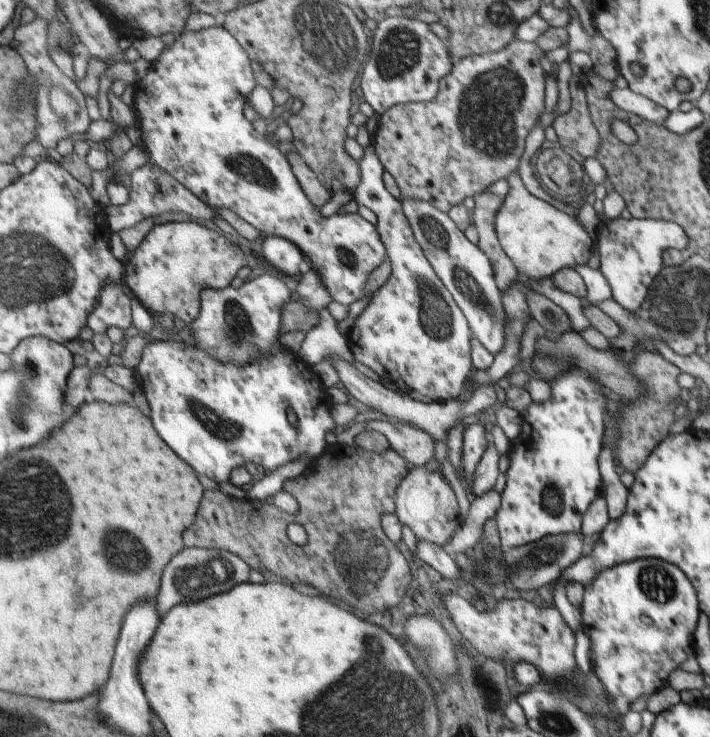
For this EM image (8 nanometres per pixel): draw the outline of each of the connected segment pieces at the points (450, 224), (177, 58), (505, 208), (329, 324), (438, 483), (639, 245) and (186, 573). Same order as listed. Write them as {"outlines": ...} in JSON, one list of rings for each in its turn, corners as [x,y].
{"outlines":[[[[410,199],[401,202],[419,244],[466,314],[469,324],[476,332],[476,338],[490,354],[496,355],[504,348],[503,324],[506,324],[508,316],[504,312],[502,293],[494,280],[494,271],[488,256],[478,248],[478,245],[468,240],[464,231],[456,226],[448,213],[440,212],[424,200]]],[[[220,24],[214,27],[204,28],[204,30],[198,30],[198,32],[178,32],[175,34],[176,39],[173,44],[166,46],[157,60],[151,63],[151,67],[148,70],[148,74],[141,80],[134,79],[133,81],[137,86],[137,106],[139,107],[139,114],[141,115],[142,132],[144,132],[144,145],[143,147],[150,156],[149,162],[152,166],[158,164],[158,168],[166,170],[174,180],[178,180],[181,184],[184,184],[197,197],[202,203],[211,204],[212,206],[224,206],[224,208],[230,208],[232,212],[235,212],[240,218],[246,220],[254,226],[260,232],[264,232],[267,236],[275,236],[280,238],[286,238],[291,240],[300,248],[300,252],[304,252],[304,256],[308,257],[312,262],[312,268],[318,272],[320,280],[322,280],[322,286],[328,290],[331,300],[343,305],[350,305],[352,302],[360,299],[362,296],[362,290],[364,290],[364,284],[366,284],[366,278],[370,276],[372,270],[376,270],[384,258],[386,258],[386,245],[383,243],[382,237],[379,235],[378,226],[372,226],[370,222],[366,222],[362,216],[358,214],[344,214],[344,212],[338,212],[329,217],[324,217],[320,210],[312,204],[310,198],[304,192],[302,186],[299,184],[298,178],[295,176],[294,170],[291,168],[290,162],[287,160],[286,151],[283,148],[273,146],[272,143],[266,141],[264,137],[258,136],[252,122],[248,122],[244,118],[244,102],[248,100],[248,96],[244,94],[250,94],[254,87],[259,83],[257,76],[251,67],[251,57],[247,52],[247,49],[243,47],[236,40],[228,29],[225,29]]],[[[518,172],[508,176],[507,180],[510,189],[495,216],[495,231],[504,252],[519,269],[519,274],[524,274],[528,282],[536,282],[551,277],[563,268],[587,264],[594,250],[594,240],[578,224],[576,217],[532,195],[522,183]]],[[[324,308],[318,314],[320,322],[306,333],[306,338],[299,350],[300,356],[303,356],[304,360],[312,366],[330,354],[338,354],[350,363],[356,361],[347,339],[338,332],[337,321],[330,316],[328,309]]],[[[426,466],[413,467],[407,475],[395,496],[395,515],[403,526],[408,526],[415,532],[417,540],[426,540],[438,546],[446,546],[452,536],[454,528],[458,526],[458,504],[452,487],[441,469],[429,471]]],[[[623,217],[608,220],[597,227],[596,250],[600,260],[600,271],[608,281],[613,299],[626,311],[636,312],[642,306],[650,284],[662,270],[663,256],[667,248],[682,249],[688,236],[683,228],[665,220],[632,219]]],[[[187,546],[183,549],[184,552],[180,552],[180,556],[168,564],[168,572],[164,572],[164,588],[160,588],[160,596],[156,598],[156,612],[161,618],[176,604],[196,602],[200,598],[230,591],[237,584],[249,582],[251,566],[242,557],[223,549]]]]}

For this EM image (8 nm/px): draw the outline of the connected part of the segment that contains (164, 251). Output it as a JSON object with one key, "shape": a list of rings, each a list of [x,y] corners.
{"shape":[[[166,222],[166,224],[154,225],[152,227],[152,232],[146,237],[146,240],[138,246],[137,250],[134,250],[132,258],[127,258],[127,261],[124,263],[124,278],[127,285],[130,287],[130,290],[132,290],[132,294],[140,300],[150,313],[171,314],[173,317],[181,317],[187,324],[189,324],[194,322],[194,320],[198,319],[201,315],[202,292],[208,288],[226,288],[226,286],[234,280],[236,272],[238,272],[242,266],[246,266],[248,262],[250,262],[250,256],[248,256],[246,252],[242,254],[238,246],[234,246],[232,242],[228,242],[226,234],[222,236],[222,234],[218,234],[218,232],[210,230],[210,228],[204,228],[204,226],[200,226],[200,224],[194,224],[194,222]]]}

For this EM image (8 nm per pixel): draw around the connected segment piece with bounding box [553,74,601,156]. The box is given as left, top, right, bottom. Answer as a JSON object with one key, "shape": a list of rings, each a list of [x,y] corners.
{"shape":[[[572,75],[569,80],[572,110],[557,116],[553,127],[559,142],[568,144],[585,156],[595,156],[600,148],[600,134],[592,123],[581,75]]]}

